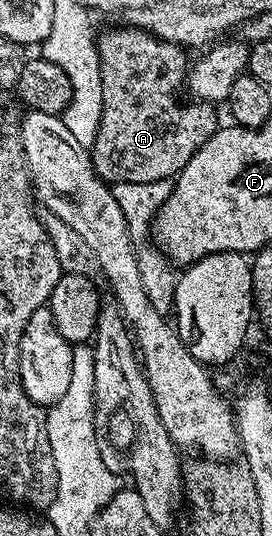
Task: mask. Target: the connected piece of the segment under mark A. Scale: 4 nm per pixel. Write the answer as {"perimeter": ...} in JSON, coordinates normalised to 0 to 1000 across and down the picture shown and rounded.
{"perimeter":[[[489,60],[504,63],[386,63],[368,65],[360,80],[360,99],[371,103],[375,118],[401,119],[415,116],[415,123],[390,121],[382,125],[371,147],[379,149],[379,209],[371,211],[371,229],[364,231],[357,257],[335,274],[342,287],[338,308],[368,330],[393,336],[599,336],[629,332],[665,323],[665,315],[688,306],[688,299],[702,299],[702,291],[717,291],[724,278],[757,265],[805,239],[798,228],[798,213],[779,196],[768,194],[710,194],[724,198],[651,198],[651,183],[636,174],[651,166],[669,166],[673,155],[688,146],[688,114],[680,116],[680,101],[662,84],[643,78],[610,78],[574,65],[544,60]]]}

